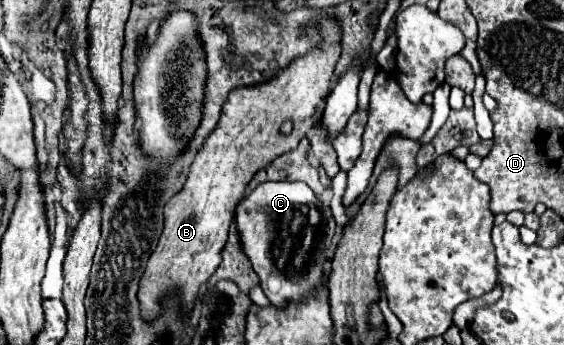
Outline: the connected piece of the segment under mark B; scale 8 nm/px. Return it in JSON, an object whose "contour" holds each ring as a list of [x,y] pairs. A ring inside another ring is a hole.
{"contour":[[[336,16],[316,18],[312,20],[312,24],[320,28],[320,36],[322,36],[322,42],[316,48],[308,50],[304,56],[298,56],[292,64],[288,64],[288,68],[282,68],[280,76],[276,76],[274,80],[268,80],[264,84],[254,84],[254,86],[240,86],[230,92],[228,100],[224,102],[222,116],[216,124],[216,130],[210,132],[210,136],[204,140],[202,148],[198,150],[190,166],[190,174],[184,188],[164,206],[164,216],[166,216],[164,230],[162,230],[156,250],[152,252],[148,260],[148,266],[138,286],[140,312],[146,322],[154,322],[160,316],[162,298],[166,292],[178,292],[182,312],[184,314],[192,312],[200,284],[204,284],[220,264],[220,252],[226,244],[228,228],[232,224],[232,210],[236,208],[240,198],[244,198],[248,180],[252,180],[252,176],[260,168],[266,168],[276,156],[294,150],[300,144],[300,140],[308,136],[308,132],[316,124],[320,124],[322,114],[324,114],[320,112],[320,100],[326,100],[330,92],[332,70],[336,68],[336,60],[340,58],[340,24],[336,22]],[[284,120],[294,122],[294,130],[290,136],[280,134],[280,126]]]}

